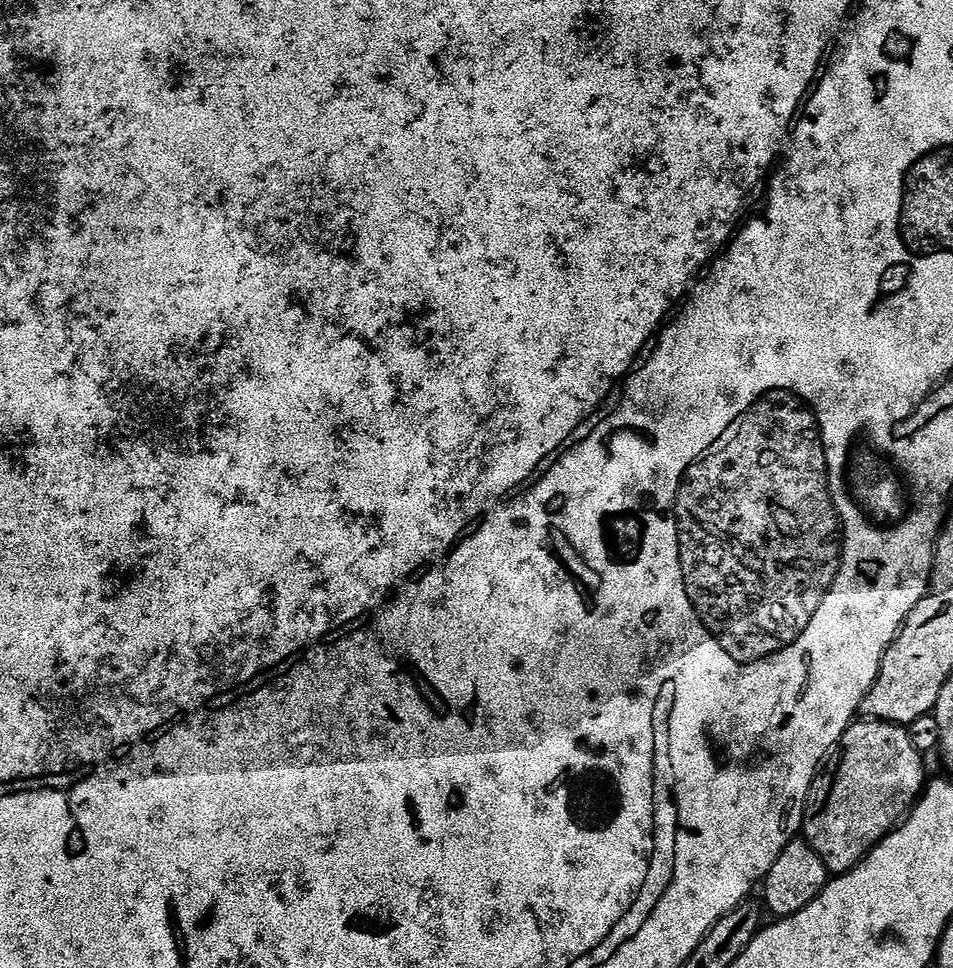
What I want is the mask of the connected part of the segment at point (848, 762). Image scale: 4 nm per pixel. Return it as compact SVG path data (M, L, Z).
M860 718L845 730L843 738L840 739L840 743L835 749L830 763L827 765L827 768L829 767L828 773L826 773L826 768L826 771L823 774L817 775L816 779L812 781L812 791L808 793L808 803L804 809L804 827L802 829L803 839L807 840L810 847L816 851L818 858L822 858L822 862L828 867L829 873L843 874L849 872L851 868L857 868L857 866L872 853L872 848L882 843L886 837L897 828L901 821L907 817L908 813L916 807L916 802L920 799L926 787L924 760L925 757L915 748L914 742L911 741L911 734L907 727L898 724L888 724L885 720Z

